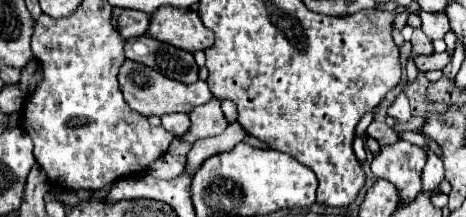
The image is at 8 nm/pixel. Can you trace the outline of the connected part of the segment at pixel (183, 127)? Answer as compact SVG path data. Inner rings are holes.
M170 113L162 117L162 127L172 135L182 137L190 129L190 119L186 113Z

